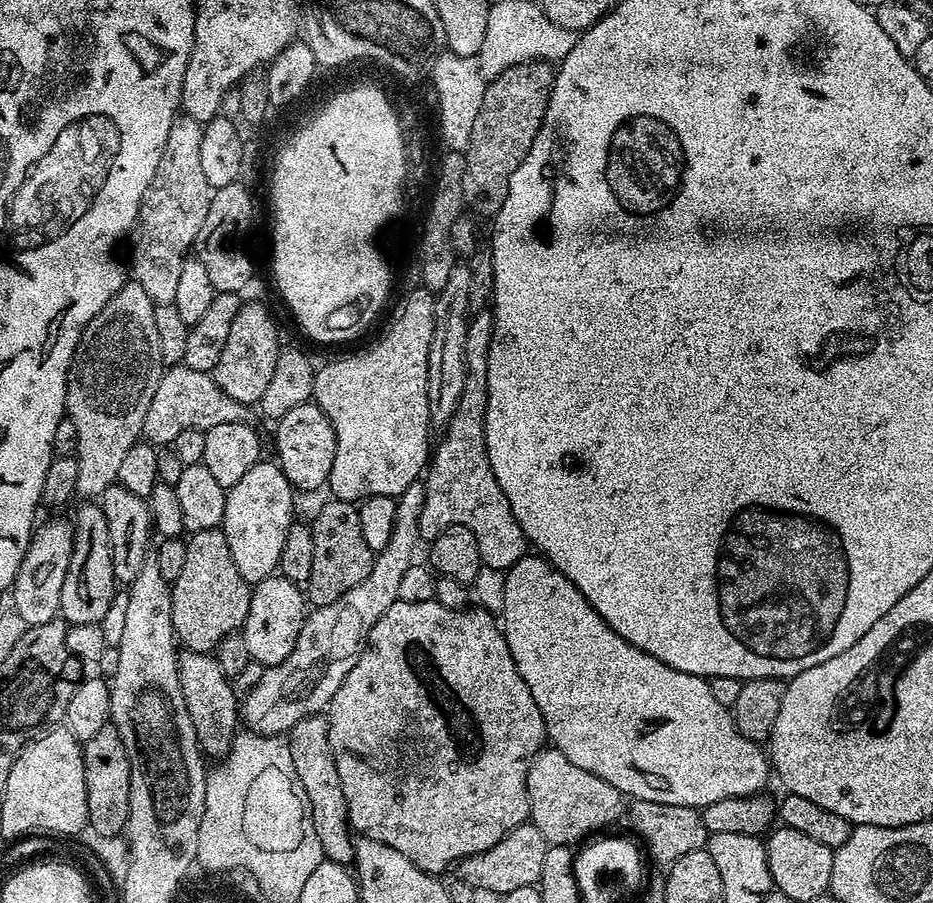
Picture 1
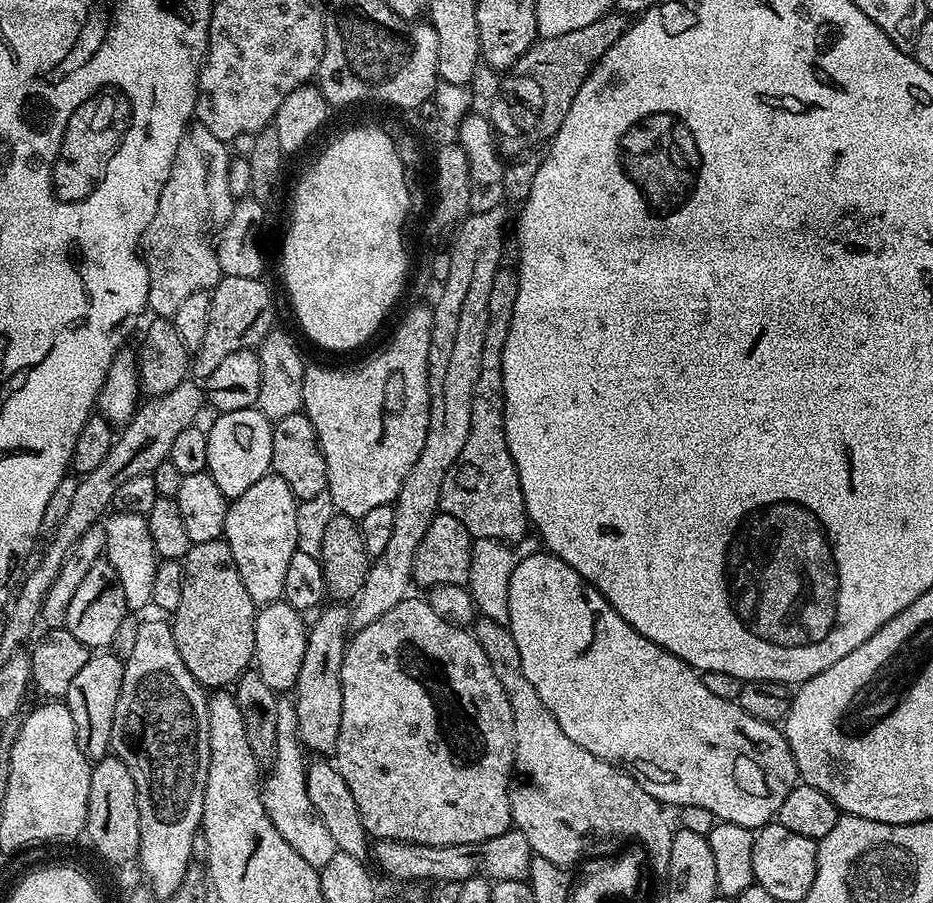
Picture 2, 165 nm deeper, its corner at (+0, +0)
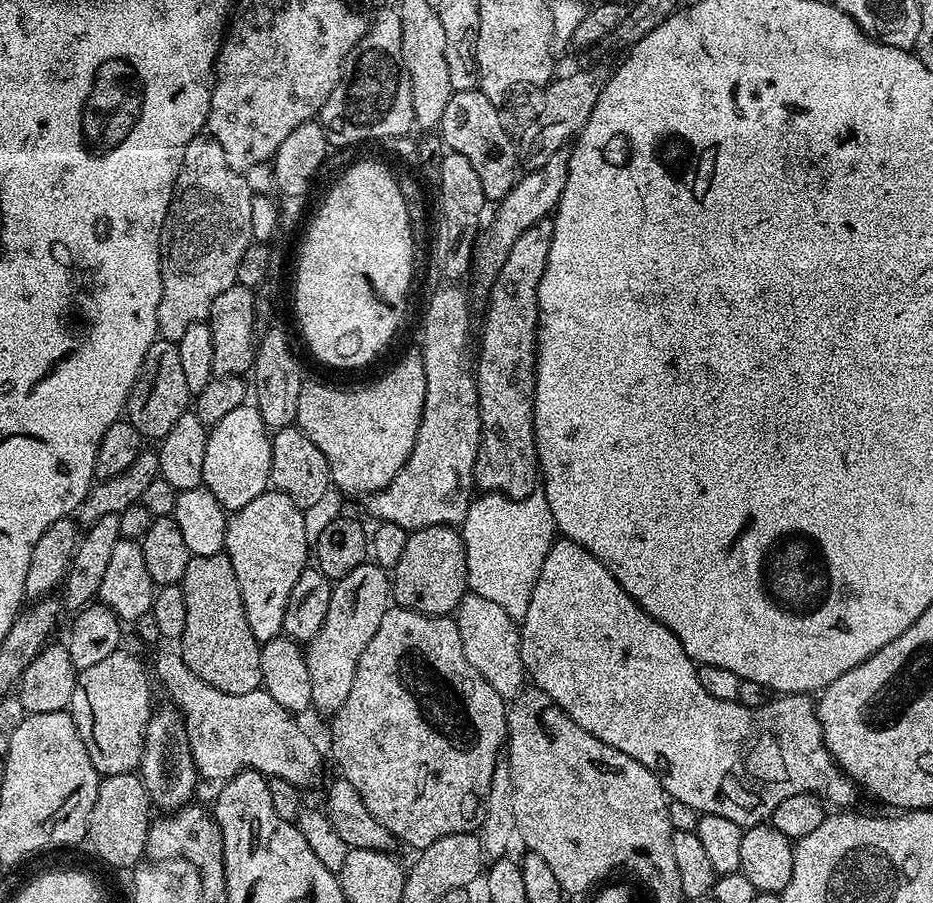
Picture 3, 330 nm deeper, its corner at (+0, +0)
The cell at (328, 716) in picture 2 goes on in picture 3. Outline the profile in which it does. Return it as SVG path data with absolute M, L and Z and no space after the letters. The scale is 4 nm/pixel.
M374 562L355 567L333 585L330 607L321 630L307 643L304 657L310 670L310 698L315 711L336 713L354 686L358 658L369 645L390 607L391 587L387 571Z

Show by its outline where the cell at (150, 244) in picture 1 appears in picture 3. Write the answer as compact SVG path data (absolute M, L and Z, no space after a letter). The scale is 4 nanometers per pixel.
M201 134L188 143L160 235L162 298L158 302L156 327L159 339L175 342L182 338L182 334L186 334L190 326L205 323L214 306L214 298L218 298L222 290L230 290L230 286L236 283L238 262L242 262L242 254L246 254L246 250L254 242L250 226L252 198L253 193L246 184L246 178L228 165L226 153L213 136Z

